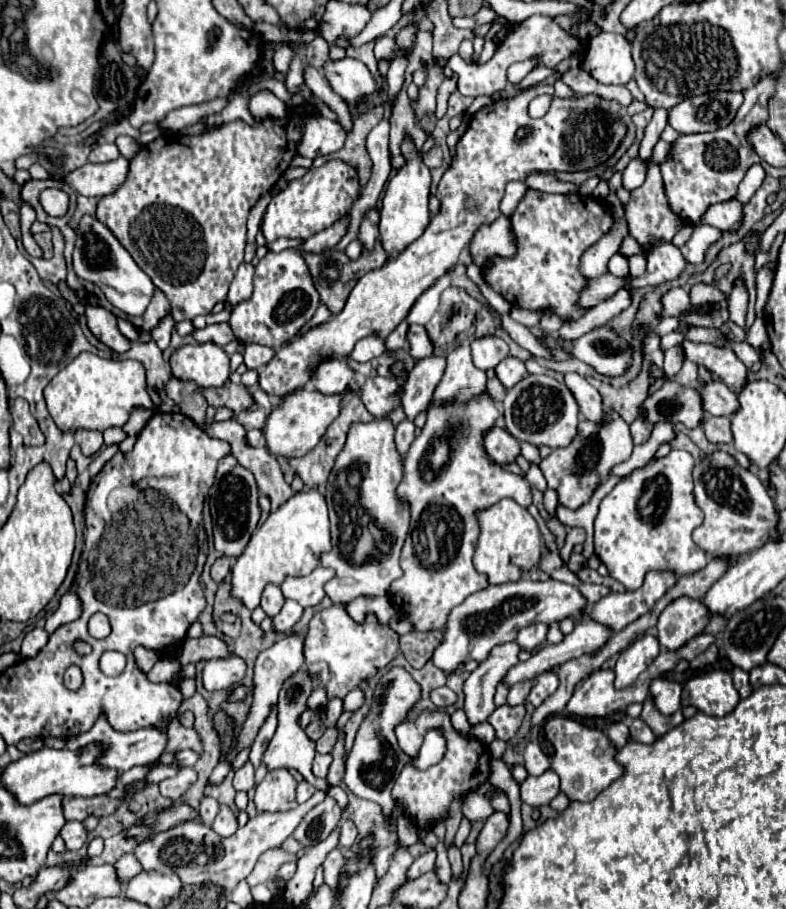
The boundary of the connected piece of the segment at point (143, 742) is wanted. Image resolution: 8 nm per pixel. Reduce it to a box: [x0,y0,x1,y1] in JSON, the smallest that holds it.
[66,713,166,771]

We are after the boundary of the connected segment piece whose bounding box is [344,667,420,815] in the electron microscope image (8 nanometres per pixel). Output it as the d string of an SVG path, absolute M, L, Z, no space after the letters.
M392 667L380 681L374 693L374 701L372 701L372 711L370 715L364 719L362 727L358 729L354 747L346 759L346 773L344 773L344 783L348 785L348 789L362 797L362 799L370 799L376 801L382 807L382 813L392 813L394 809L394 799L390 795L390 789L394 785L394 779L400 775L400 771L404 769L404 765L410 761L406 753L402 753L402 749L396 743L394 737L394 727L406 719L408 711L412 709L412 705L420 699L420 685L410 677L410 673L406 673L400 667Z

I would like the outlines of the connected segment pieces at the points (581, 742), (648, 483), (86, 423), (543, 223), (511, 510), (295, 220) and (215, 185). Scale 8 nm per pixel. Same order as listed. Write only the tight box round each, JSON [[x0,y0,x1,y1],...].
[[544,717,622,801],[594,449,706,589],[44,353,152,431],[482,189,614,321],[474,499,544,585],[262,161,358,243],[96,105,312,323]]

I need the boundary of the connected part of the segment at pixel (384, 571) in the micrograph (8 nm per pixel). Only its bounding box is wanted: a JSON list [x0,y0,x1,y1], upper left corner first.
[320,419,410,603]

